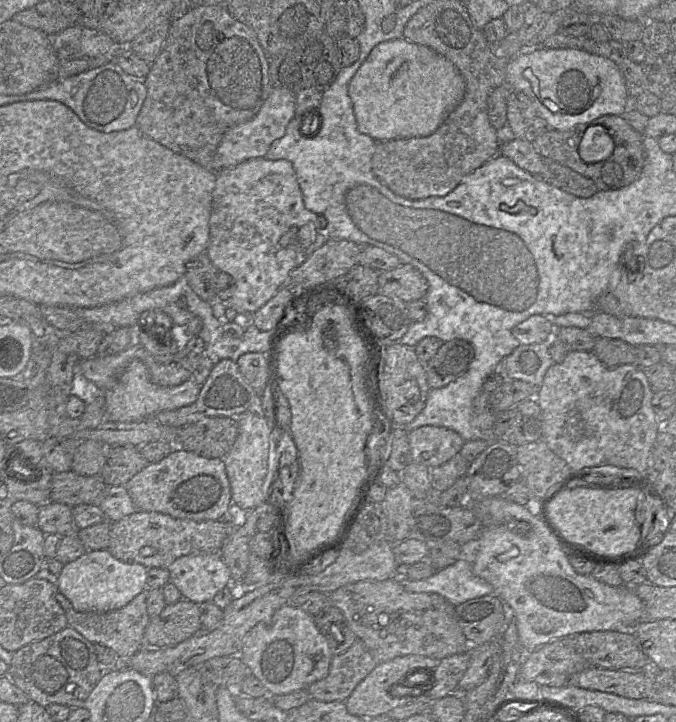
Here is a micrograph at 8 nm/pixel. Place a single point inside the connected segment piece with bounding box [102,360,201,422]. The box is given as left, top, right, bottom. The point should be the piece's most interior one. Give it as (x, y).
(135, 397)

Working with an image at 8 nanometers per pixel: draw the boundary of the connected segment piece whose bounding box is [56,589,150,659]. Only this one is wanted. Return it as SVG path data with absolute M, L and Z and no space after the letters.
M147 589L126 606L103 613L77 612L59 591L56 592L56 600L65 612L69 627L78 631L92 644L101 644L112 649L120 659L126 659L144 647L144 632L150 618L147 612Z

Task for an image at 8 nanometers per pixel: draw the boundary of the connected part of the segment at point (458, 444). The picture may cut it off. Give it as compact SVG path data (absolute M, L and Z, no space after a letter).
M426 425L408 432L408 442L412 462L432 469L459 453L465 440L449 428Z

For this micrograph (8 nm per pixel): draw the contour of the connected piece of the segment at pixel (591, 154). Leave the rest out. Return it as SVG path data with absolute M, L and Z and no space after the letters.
M600 125L587 128L580 142L578 153L585 163L597 163L607 159L614 150L613 139Z

